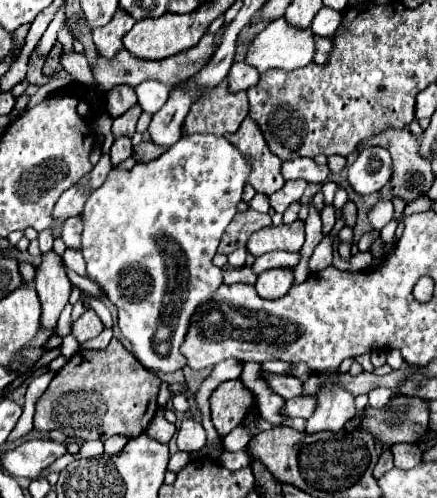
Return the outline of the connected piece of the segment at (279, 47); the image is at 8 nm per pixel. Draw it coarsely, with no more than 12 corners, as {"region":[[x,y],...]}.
{"region":[[280,17],[254,37],[244,63],[292,71],[314,57],[312,29]]}

